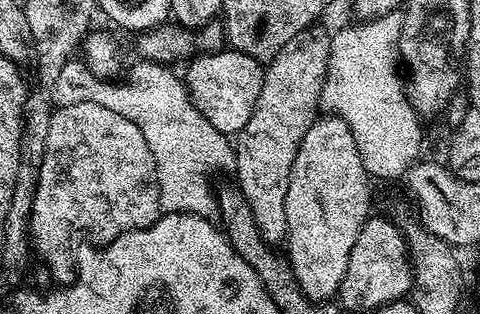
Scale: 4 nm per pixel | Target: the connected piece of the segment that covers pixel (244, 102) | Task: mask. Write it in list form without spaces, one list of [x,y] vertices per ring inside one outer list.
[[[219,49],[199,54],[190,62],[184,74],[184,82],[190,91],[190,99],[200,109],[201,115],[227,135],[236,135],[242,131],[263,92],[265,66],[261,60],[233,49]]]

